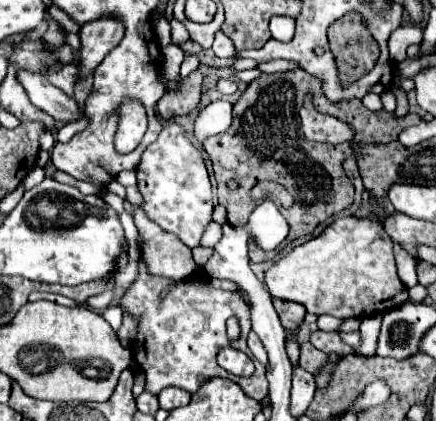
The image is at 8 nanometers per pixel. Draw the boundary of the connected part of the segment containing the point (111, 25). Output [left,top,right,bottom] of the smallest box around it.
[77,17,125,77]

